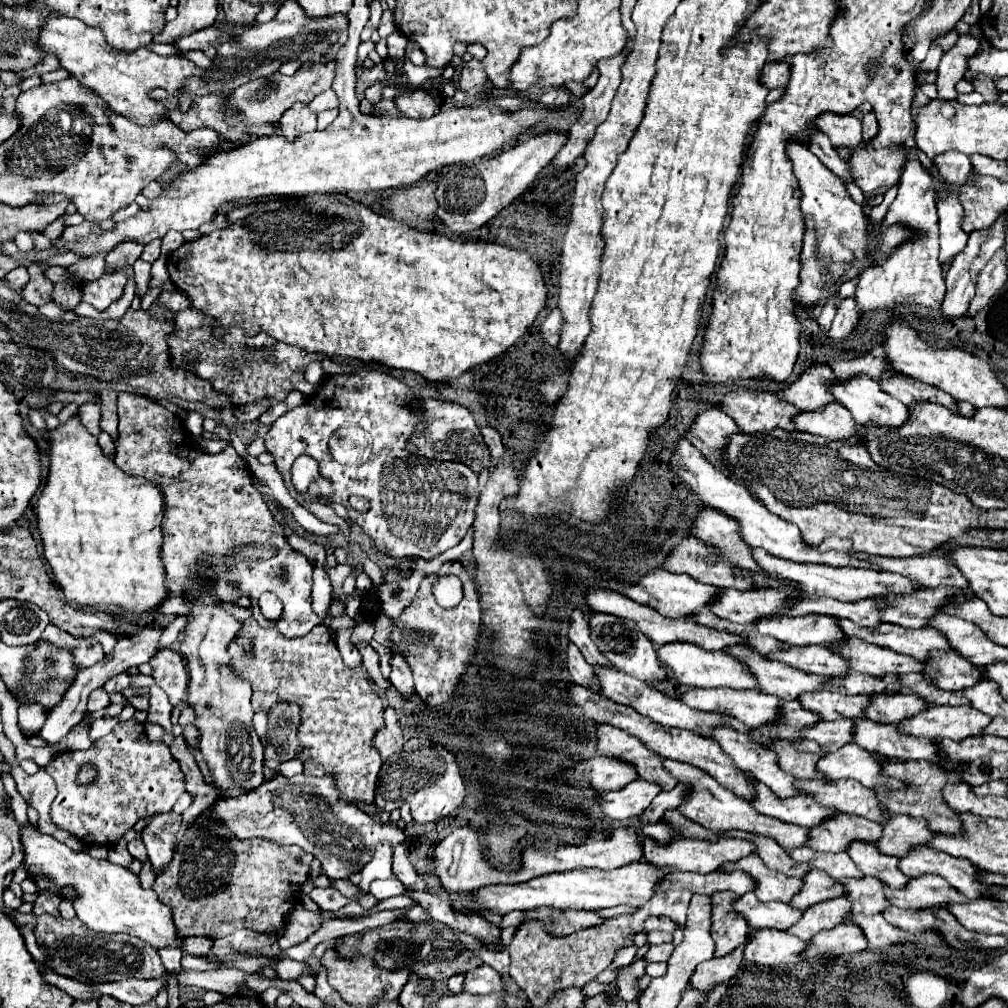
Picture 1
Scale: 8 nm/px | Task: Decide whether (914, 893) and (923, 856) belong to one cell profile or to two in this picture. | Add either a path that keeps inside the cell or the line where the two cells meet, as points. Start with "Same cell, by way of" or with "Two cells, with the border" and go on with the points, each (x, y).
Two cells, with the border (911, 878), (926, 876), (927, 874), (943, 877), (954, 889), (957, 889), (969, 900)

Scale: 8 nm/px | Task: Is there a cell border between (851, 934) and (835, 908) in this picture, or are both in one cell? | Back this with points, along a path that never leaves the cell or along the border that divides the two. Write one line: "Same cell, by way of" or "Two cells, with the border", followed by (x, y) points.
Two cells, with the border (809, 942), (819, 932), (833, 929), (847, 920)

